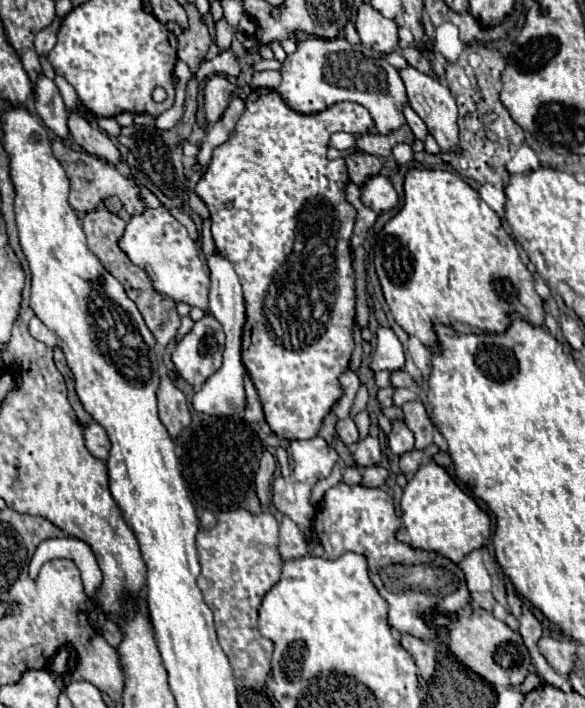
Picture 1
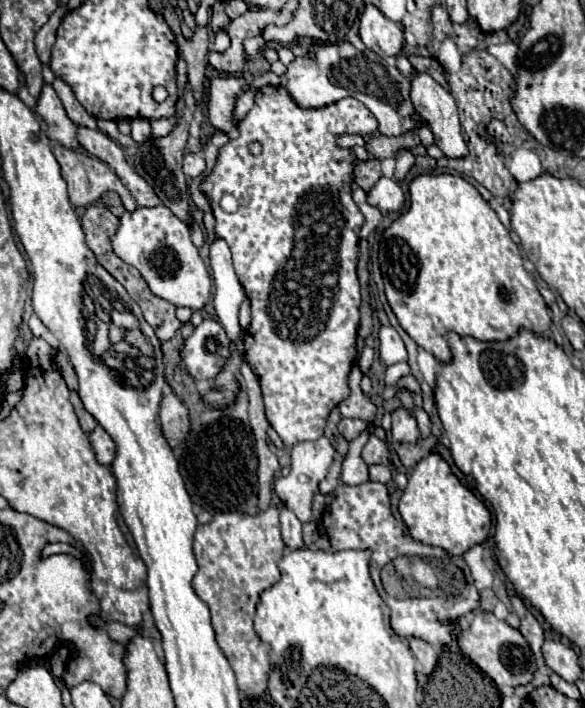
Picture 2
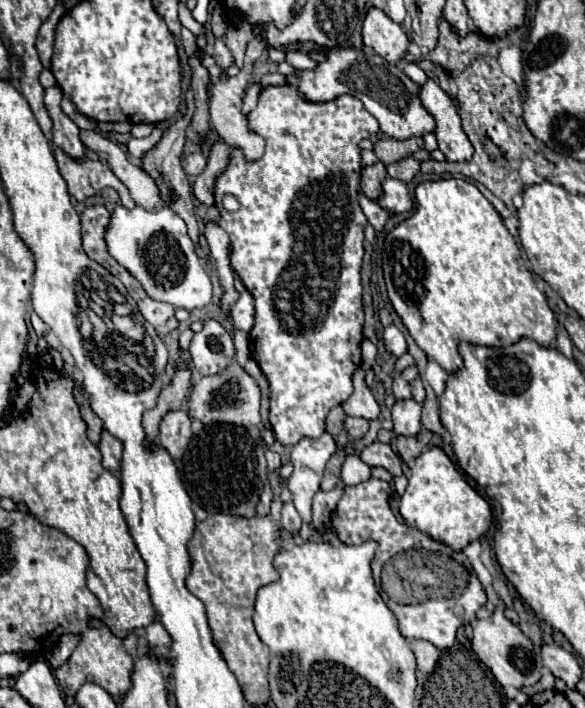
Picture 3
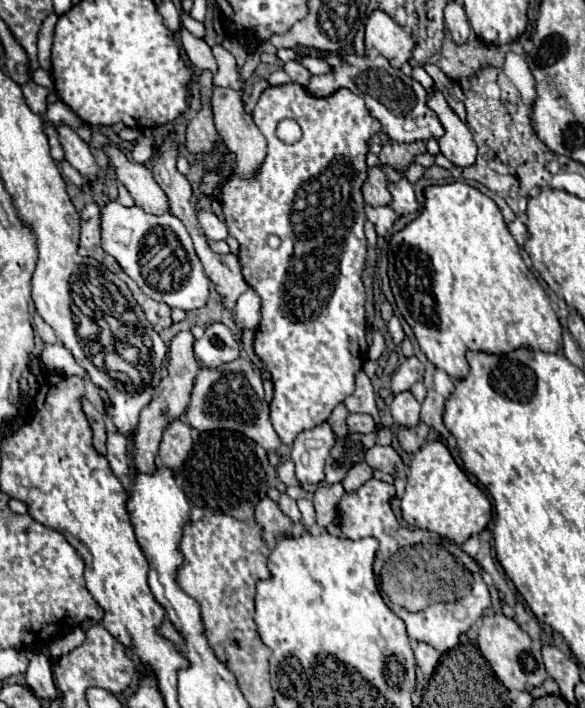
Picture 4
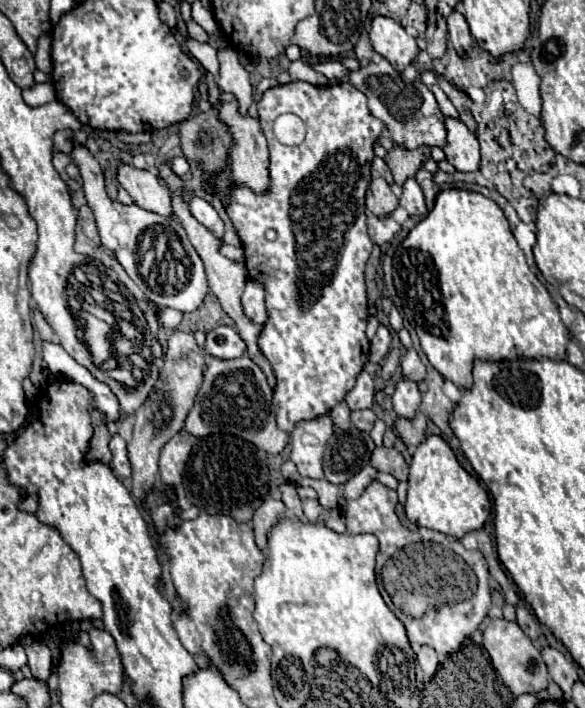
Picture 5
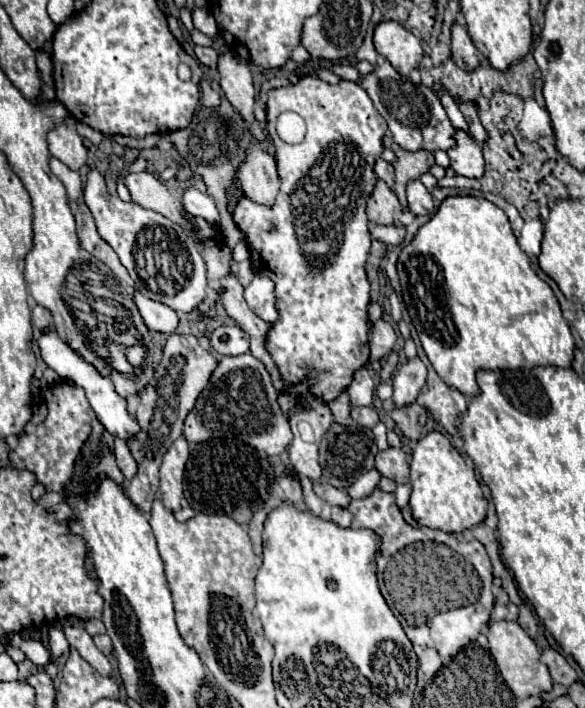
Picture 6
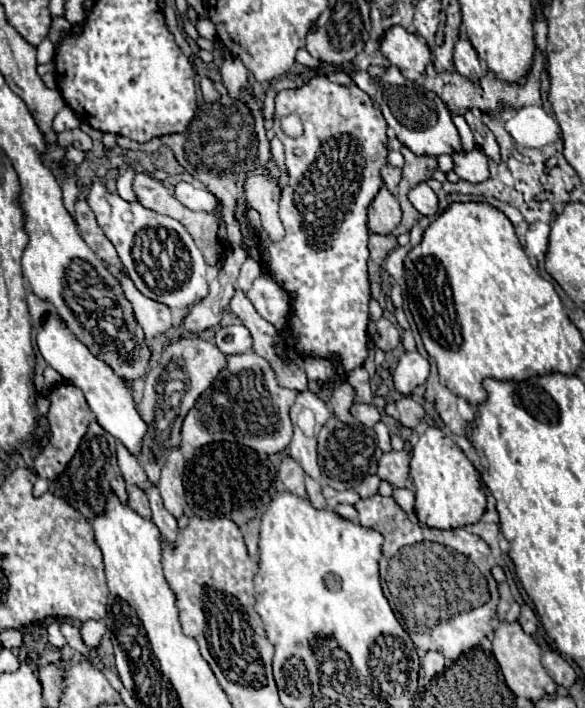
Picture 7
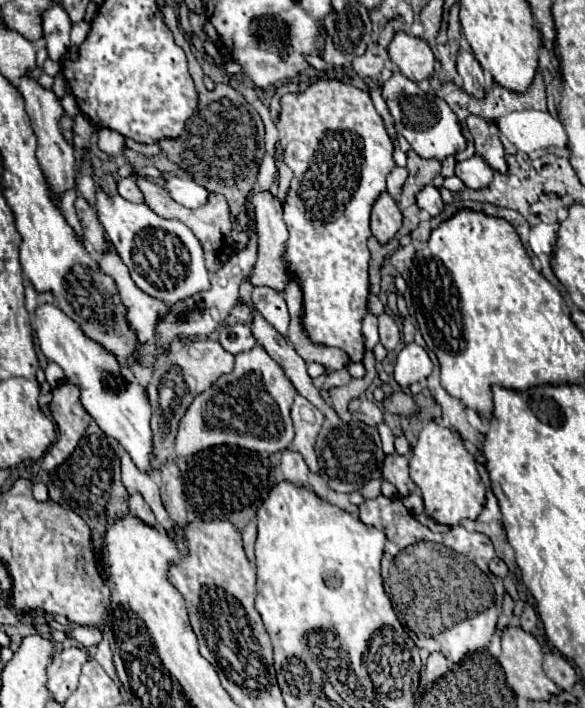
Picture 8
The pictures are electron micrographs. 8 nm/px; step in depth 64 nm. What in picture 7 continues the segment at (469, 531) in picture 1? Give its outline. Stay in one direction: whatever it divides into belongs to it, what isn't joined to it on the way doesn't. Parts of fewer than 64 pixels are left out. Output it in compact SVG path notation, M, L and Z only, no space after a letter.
M430 426L412 448L410 476L416 488L414 510L422 524L438 530L464 528L476 524L486 512L486 492L478 480L478 472L466 454L440 430Z

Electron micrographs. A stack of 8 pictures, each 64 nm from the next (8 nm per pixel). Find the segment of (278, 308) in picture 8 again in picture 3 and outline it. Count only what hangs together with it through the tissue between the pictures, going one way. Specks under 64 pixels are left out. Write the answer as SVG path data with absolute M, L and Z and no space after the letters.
M242 292L240 300L236 302L236 308L232 308L232 318L234 326L238 330L250 330L254 324L254 300L250 292Z

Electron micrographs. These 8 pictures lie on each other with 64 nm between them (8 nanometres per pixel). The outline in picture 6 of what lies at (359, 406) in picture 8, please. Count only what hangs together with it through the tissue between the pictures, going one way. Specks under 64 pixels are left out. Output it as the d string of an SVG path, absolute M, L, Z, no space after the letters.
M368 406L368 408L352 408L352 420L358 426L372 428L378 422L378 414L376 414L376 410L372 406Z

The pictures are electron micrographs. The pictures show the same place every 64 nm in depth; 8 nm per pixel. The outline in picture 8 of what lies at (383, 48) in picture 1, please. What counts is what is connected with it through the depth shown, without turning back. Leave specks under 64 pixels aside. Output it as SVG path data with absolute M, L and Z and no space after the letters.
M396 32L388 46L388 56L412 82L420 82L434 74L436 58L426 40L418 36Z

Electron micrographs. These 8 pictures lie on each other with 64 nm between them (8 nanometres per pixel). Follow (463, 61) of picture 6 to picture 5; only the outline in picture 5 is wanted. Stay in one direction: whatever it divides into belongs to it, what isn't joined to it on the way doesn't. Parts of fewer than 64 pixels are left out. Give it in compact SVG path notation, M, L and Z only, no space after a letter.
M452 10L452 14L448 16L448 34L456 52L468 52L468 48L472 48L472 34L468 22L458 10Z

